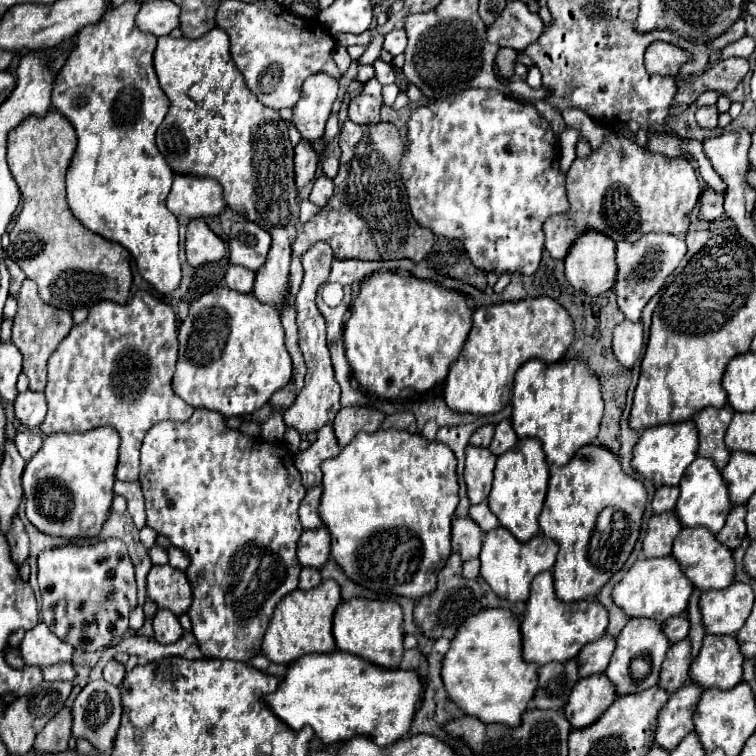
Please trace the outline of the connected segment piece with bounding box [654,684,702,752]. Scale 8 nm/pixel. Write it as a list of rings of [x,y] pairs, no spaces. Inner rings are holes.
[[[688,684],[670,696],[658,716],[658,726],[654,732],[656,746],[672,752],[680,740],[694,730],[692,712],[696,710],[696,700],[700,694],[702,690],[696,688],[696,684]]]

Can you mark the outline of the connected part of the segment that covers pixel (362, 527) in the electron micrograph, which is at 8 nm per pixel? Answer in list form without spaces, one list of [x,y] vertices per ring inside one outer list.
[[[378,430],[374,434],[360,432],[360,436],[356,436],[348,446],[344,446],[336,458],[326,460],[322,464],[322,472],[324,472],[324,480],[322,480],[324,492],[322,492],[322,500],[318,506],[318,514],[330,532],[330,556],[344,570],[344,574],[352,582],[360,584],[362,588],[368,588],[378,594],[396,594],[396,596],[406,596],[406,598],[418,600],[420,596],[432,592],[432,588],[436,588],[436,576],[438,576],[440,568],[444,566],[444,560],[448,560],[448,556],[452,554],[450,522],[452,522],[454,510],[458,506],[458,478],[456,478],[454,452],[442,442],[428,442],[424,436],[420,436],[416,432],[408,432],[408,430]]]

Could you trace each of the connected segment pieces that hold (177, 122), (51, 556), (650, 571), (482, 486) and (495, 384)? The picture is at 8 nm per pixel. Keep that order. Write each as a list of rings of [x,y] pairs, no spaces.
[[[212,28],[206,36],[196,40],[188,38],[172,38],[160,36],[154,52],[154,68],[160,80],[162,90],[170,100],[170,110],[156,132],[156,144],[160,154],[166,158],[168,166],[174,174],[194,174],[204,178],[214,178],[224,188],[224,198],[228,208],[238,212],[250,222],[260,224],[260,228],[268,228],[272,236],[272,248],[268,252],[266,264],[256,272],[254,296],[282,310],[288,304],[290,282],[290,252],[292,240],[296,238],[296,222],[298,222],[298,188],[294,182],[294,148],[288,138],[288,124],[280,118],[280,114],[272,108],[266,108],[258,102],[258,98],[248,90],[244,76],[236,68],[230,56],[230,40],[222,28]]]
[[[118,538],[100,540],[90,546],[58,546],[58,548],[46,548],[38,556],[38,584],[42,594],[42,620],[50,628],[52,634],[56,634],[60,640],[70,642],[74,648],[94,652],[100,648],[110,646],[114,640],[124,636],[128,630],[128,614],[132,608],[136,608],[138,602],[138,588],[134,580],[134,566],[128,556],[128,548]]]
[[[672,556],[652,560],[638,558],[636,564],[624,574],[624,578],[614,586],[612,600],[628,618],[652,618],[662,624],[686,610],[692,590],[692,584],[684,580],[684,574],[680,572],[680,566],[676,564],[676,560],[672,560]]]
[[[466,448],[466,468],[464,468],[464,482],[470,504],[480,504],[490,494],[492,472],[494,472],[496,456],[488,448]]]
[[[548,296],[478,308],[474,312],[474,326],[464,342],[464,348],[452,362],[446,378],[446,404],[456,412],[470,412],[476,416],[500,412],[506,394],[512,390],[516,370],[532,358],[540,358],[548,364],[558,362],[566,354],[572,340],[572,318],[562,304]]]

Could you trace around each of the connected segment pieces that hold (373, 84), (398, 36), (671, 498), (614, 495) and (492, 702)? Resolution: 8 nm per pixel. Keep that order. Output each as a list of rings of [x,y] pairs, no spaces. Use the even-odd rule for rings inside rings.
[[[372,78],[366,82],[364,90],[354,96],[348,104],[348,118],[356,124],[378,124],[380,122],[380,106],[382,106],[382,86]]]
[[[392,30],[390,34],[386,34],[386,40],[384,40],[384,50],[388,50],[392,56],[398,56],[402,54],[406,48],[406,34],[404,30]]]
[[[662,486],[656,490],[654,498],[652,498],[652,510],[654,514],[662,514],[662,512],[672,512],[678,500],[678,488],[672,486]]]
[[[588,444],[580,448],[568,464],[560,468],[550,466],[550,482],[540,514],[540,530],[560,546],[552,568],[556,598],[560,598],[560,602],[594,598],[612,574],[624,566],[638,540],[644,508],[646,490],[642,482],[624,474],[618,456],[608,448]],[[608,506],[614,510],[612,522],[604,532],[598,532],[598,516]]]
[[[484,608],[460,626],[442,660],[442,680],[448,698],[470,716],[484,722],[518,726],[520,716],[534,696],[538,666],[522,658],[520,626],[506,608]]]

